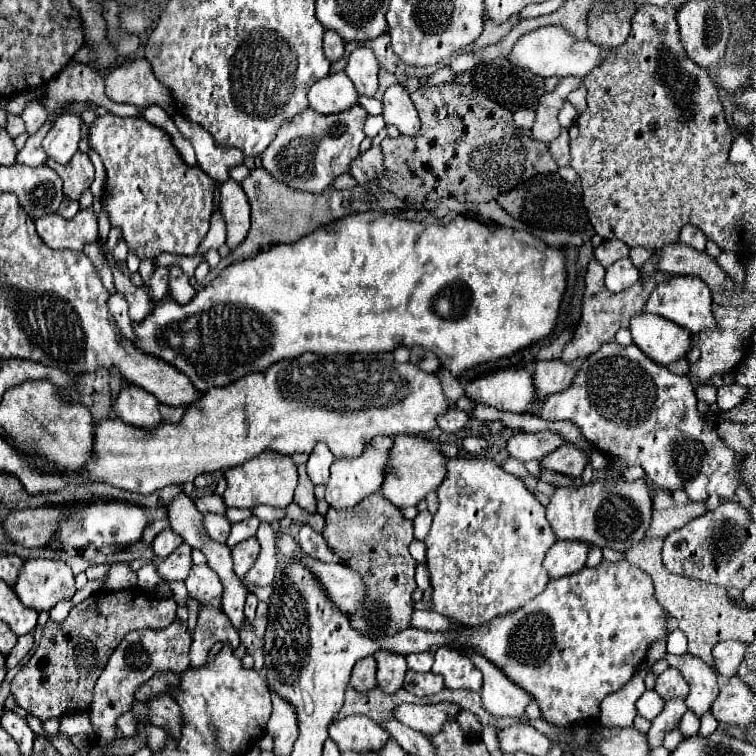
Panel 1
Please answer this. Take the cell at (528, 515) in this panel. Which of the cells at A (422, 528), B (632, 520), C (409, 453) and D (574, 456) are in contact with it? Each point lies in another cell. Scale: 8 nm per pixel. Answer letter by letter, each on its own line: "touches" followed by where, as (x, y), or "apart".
A: touches (430, 527)
B: touches (550, 523)
C: touches (444, 476)
D: apart

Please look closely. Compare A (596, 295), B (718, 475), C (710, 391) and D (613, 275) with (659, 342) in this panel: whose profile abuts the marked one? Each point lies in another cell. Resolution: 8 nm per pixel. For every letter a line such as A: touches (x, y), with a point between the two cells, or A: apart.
A: touches (632, 317)
B: touches (648, 356)
C: apart
D: apart

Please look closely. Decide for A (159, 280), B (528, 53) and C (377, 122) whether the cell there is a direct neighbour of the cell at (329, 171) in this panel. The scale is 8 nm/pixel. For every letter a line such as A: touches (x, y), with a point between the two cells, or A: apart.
A: apart
B: apart
C: touches (363, 125)

